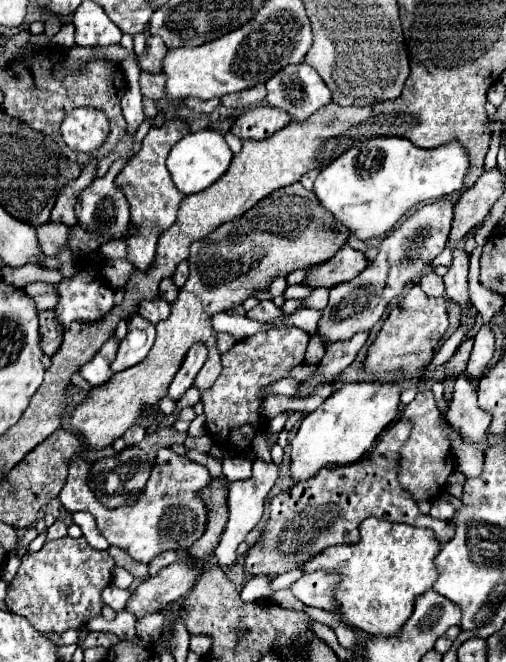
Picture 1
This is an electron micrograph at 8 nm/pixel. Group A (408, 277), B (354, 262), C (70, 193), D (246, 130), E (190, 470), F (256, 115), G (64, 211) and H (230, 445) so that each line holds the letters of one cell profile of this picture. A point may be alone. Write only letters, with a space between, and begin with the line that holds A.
A
B
C G
D F
E
H

